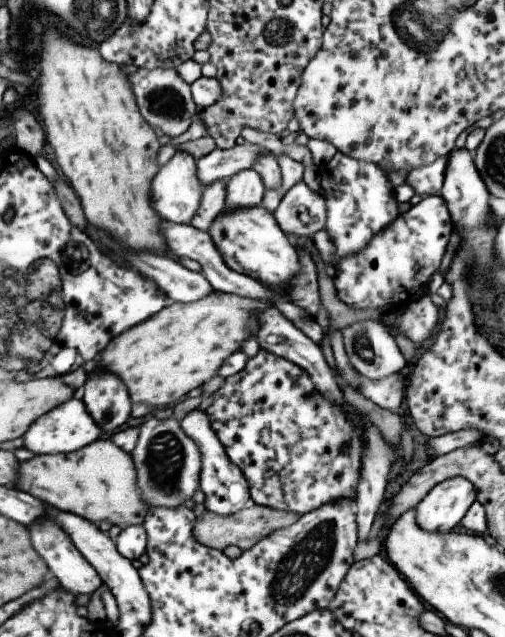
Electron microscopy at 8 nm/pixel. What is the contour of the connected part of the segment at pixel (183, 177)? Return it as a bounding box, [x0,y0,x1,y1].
[150,150,202,224]

